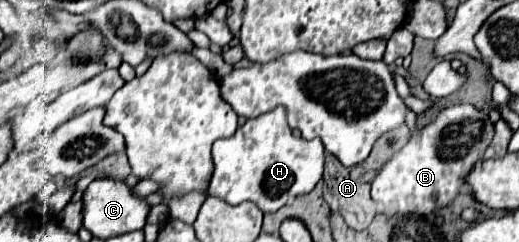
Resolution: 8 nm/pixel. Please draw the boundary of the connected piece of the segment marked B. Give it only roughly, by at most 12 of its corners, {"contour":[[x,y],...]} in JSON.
{"contour":[[452,105],[376,175],[382,213],[450,205],[494,137],[486,109]]}

